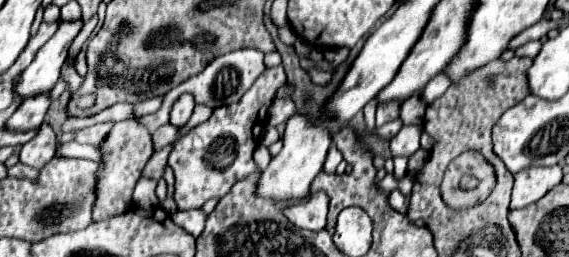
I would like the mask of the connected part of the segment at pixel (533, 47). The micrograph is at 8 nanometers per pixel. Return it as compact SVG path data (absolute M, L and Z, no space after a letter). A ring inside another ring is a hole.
M534 40L534 42L528 42L528 44L524 44L524 46L520 46L514 54L516 56L528 56L528 58L536 58L536 54L540 52L540 42L538 40Z

